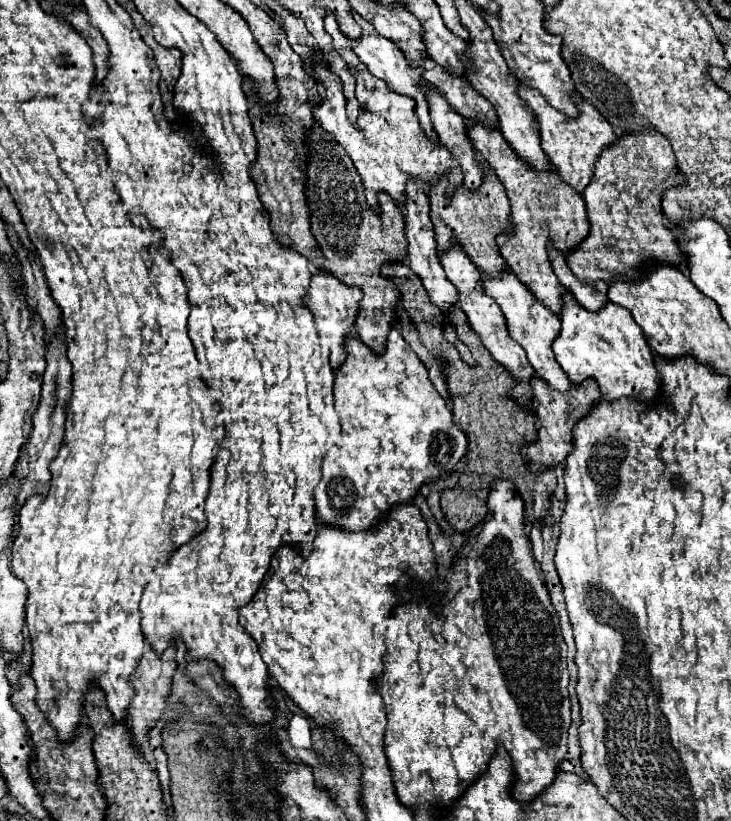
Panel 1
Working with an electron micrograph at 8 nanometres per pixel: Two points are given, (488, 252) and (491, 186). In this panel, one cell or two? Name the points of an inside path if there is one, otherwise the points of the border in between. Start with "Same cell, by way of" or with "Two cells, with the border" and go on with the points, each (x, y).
Same cell, by way of (481, 194)

